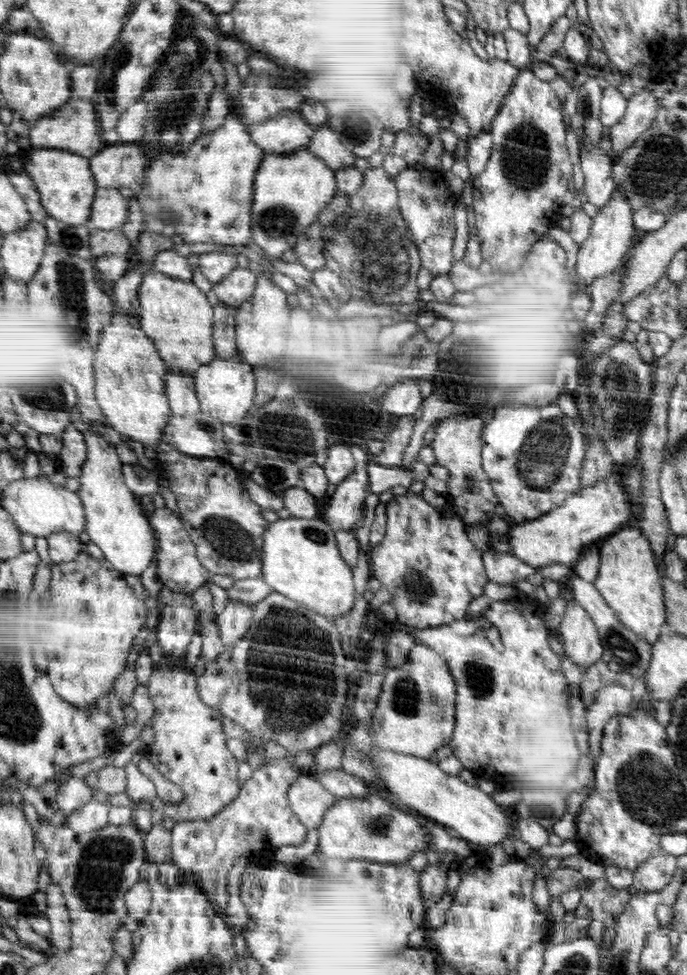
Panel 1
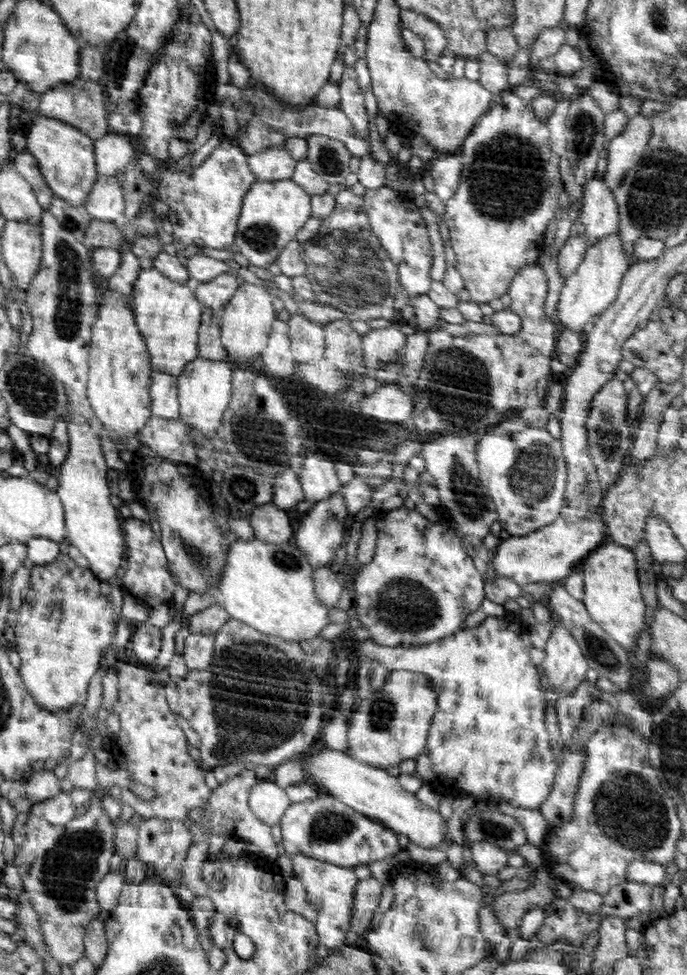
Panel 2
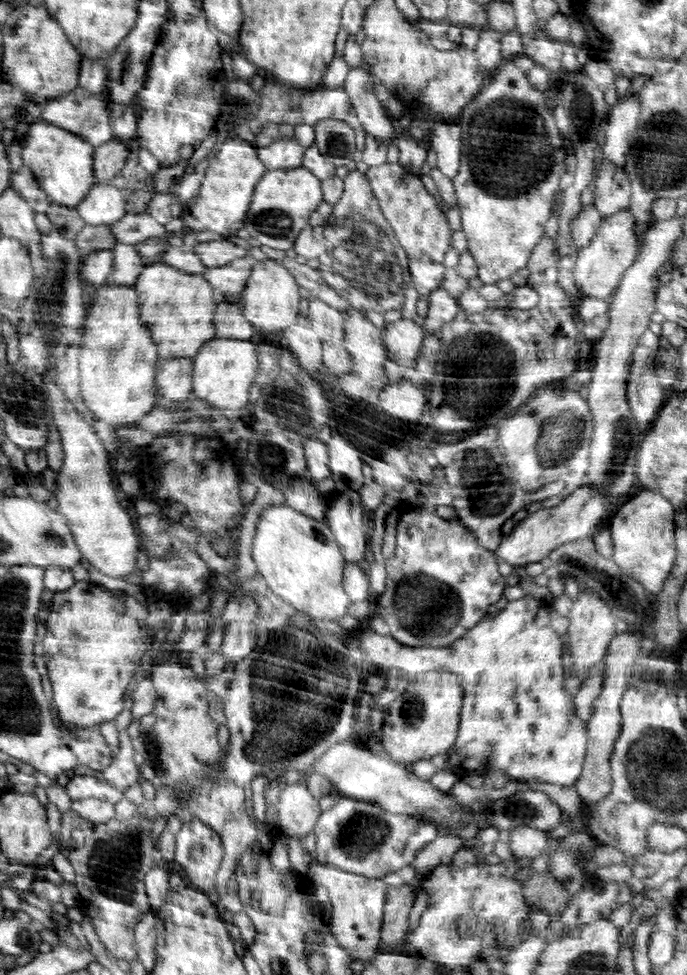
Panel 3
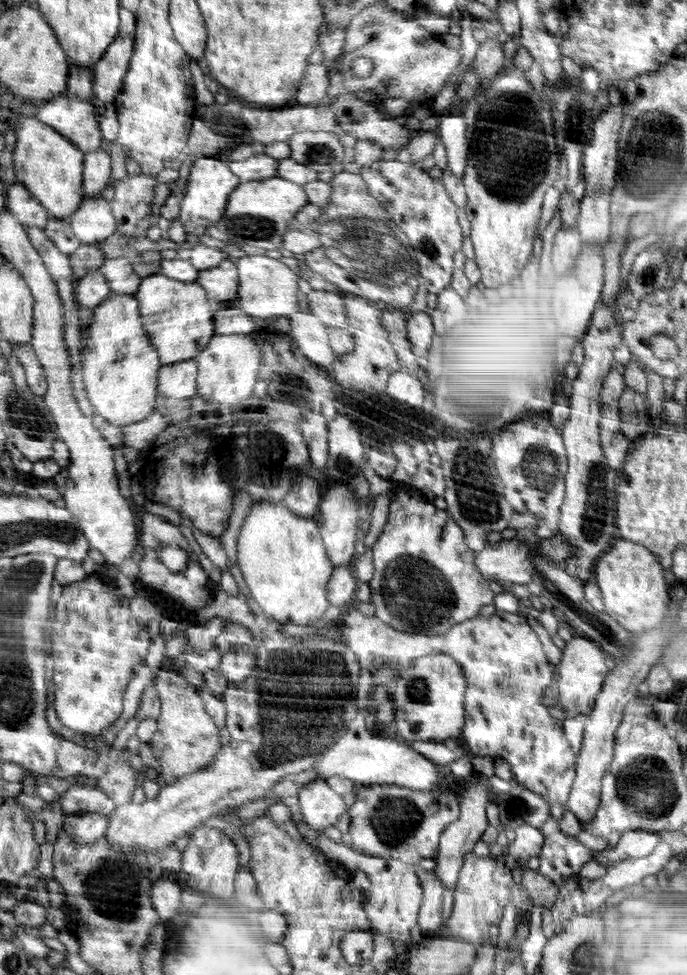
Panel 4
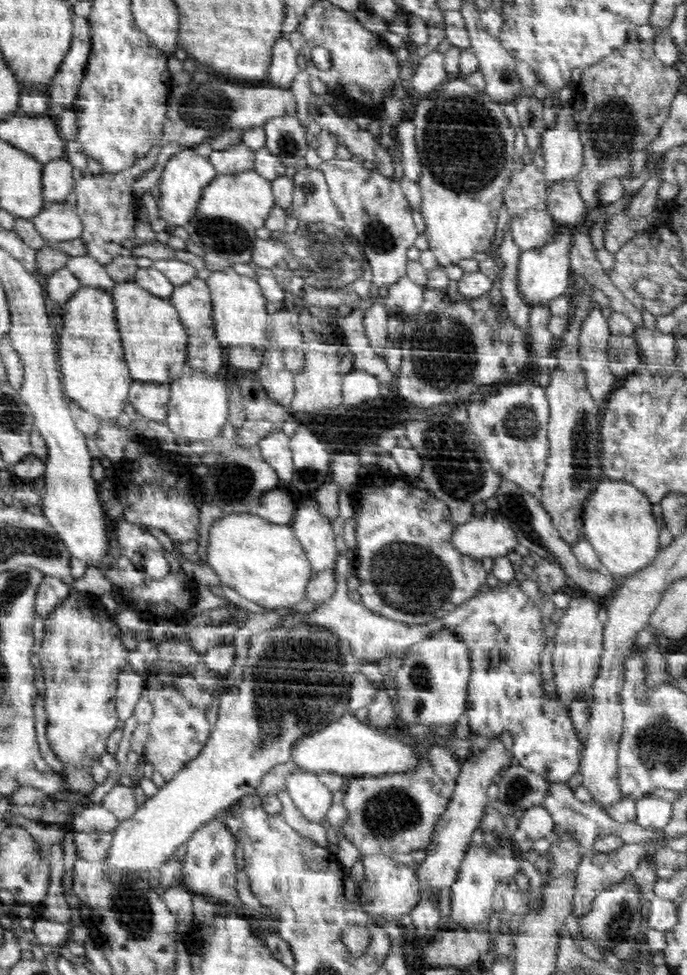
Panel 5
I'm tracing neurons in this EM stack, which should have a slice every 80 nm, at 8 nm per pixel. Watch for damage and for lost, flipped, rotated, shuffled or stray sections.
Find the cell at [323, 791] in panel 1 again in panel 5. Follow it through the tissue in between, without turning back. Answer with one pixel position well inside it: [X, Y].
[307, 791]

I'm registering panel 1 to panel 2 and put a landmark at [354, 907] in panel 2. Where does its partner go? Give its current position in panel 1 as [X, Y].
[414, 909]

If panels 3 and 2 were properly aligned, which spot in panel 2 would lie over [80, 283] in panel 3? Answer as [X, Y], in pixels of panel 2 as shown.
[87, 281]

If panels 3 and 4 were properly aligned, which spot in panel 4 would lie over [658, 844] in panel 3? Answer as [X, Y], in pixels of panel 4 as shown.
[637, 849]

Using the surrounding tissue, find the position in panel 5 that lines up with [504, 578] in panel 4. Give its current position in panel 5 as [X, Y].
[498, 547]

